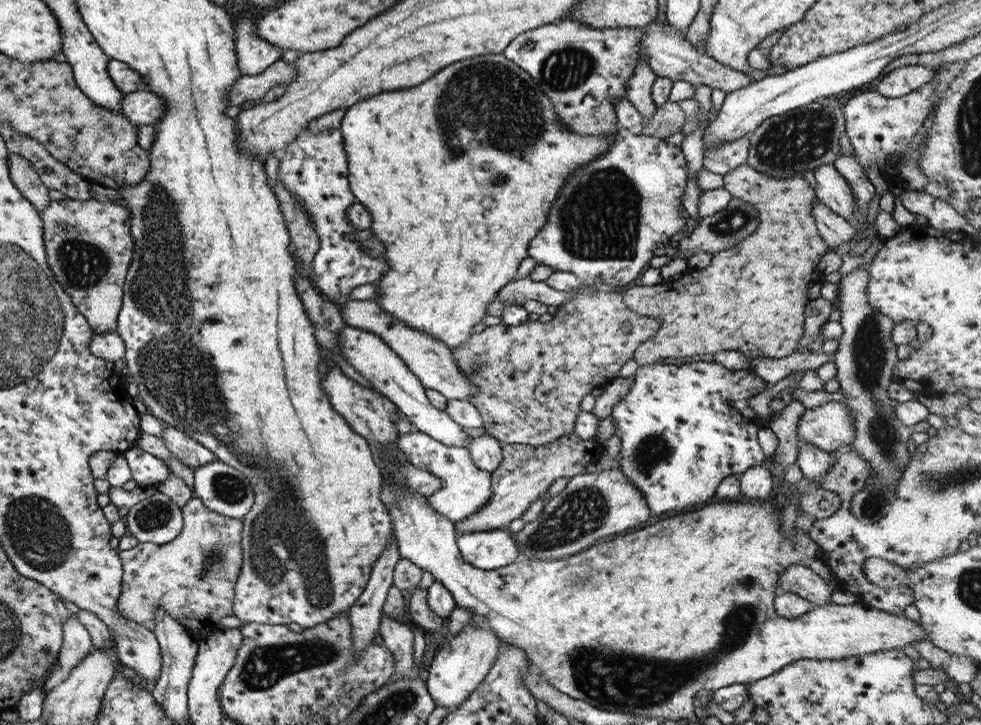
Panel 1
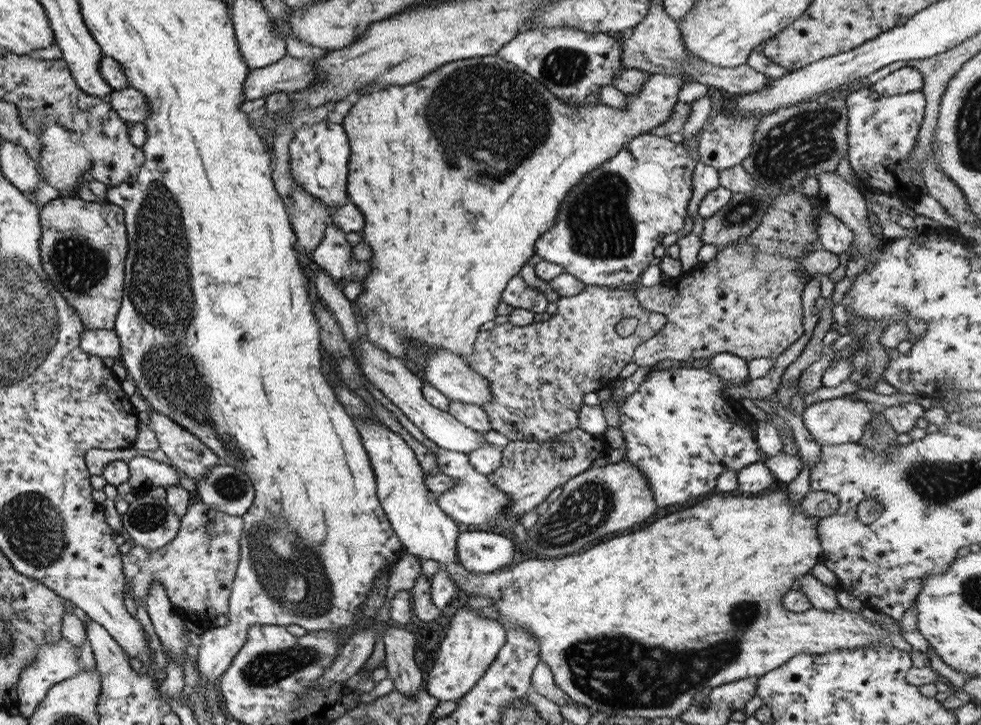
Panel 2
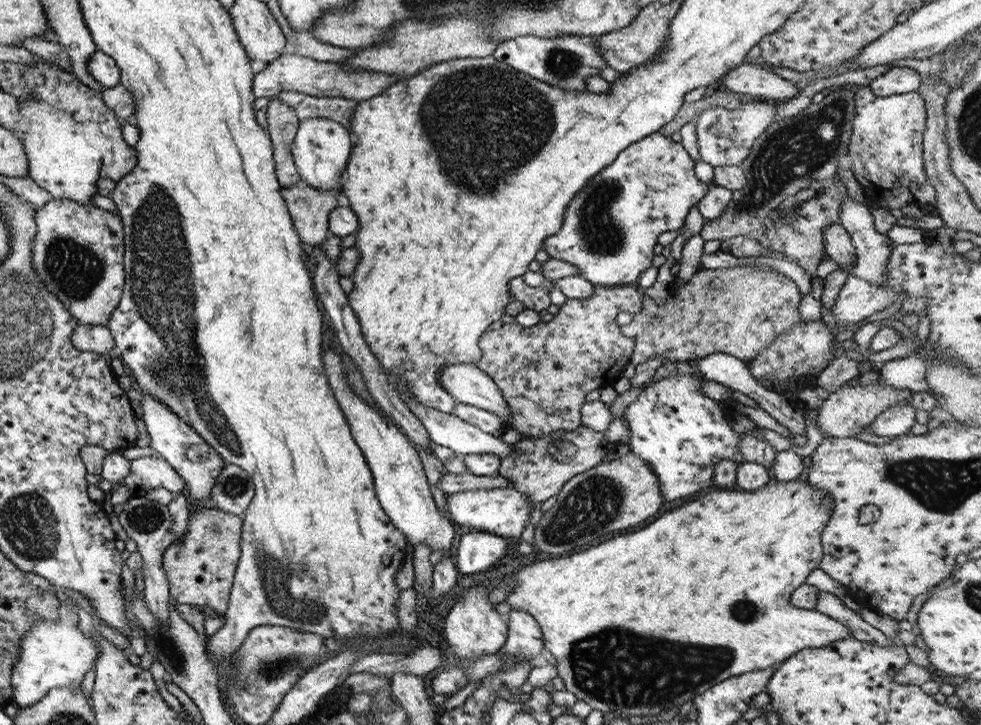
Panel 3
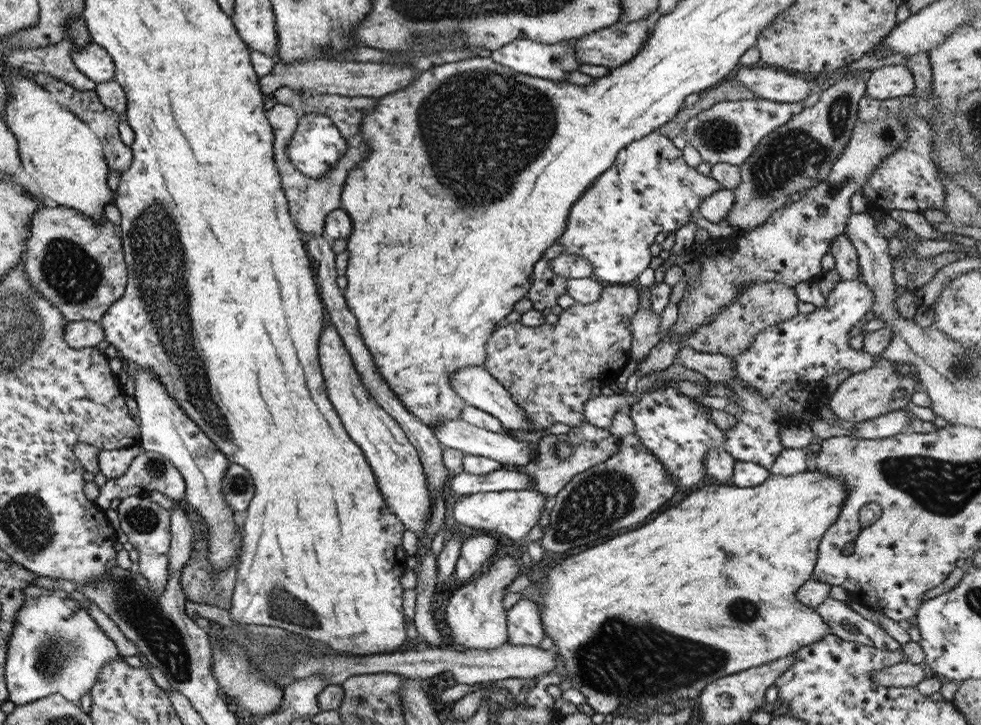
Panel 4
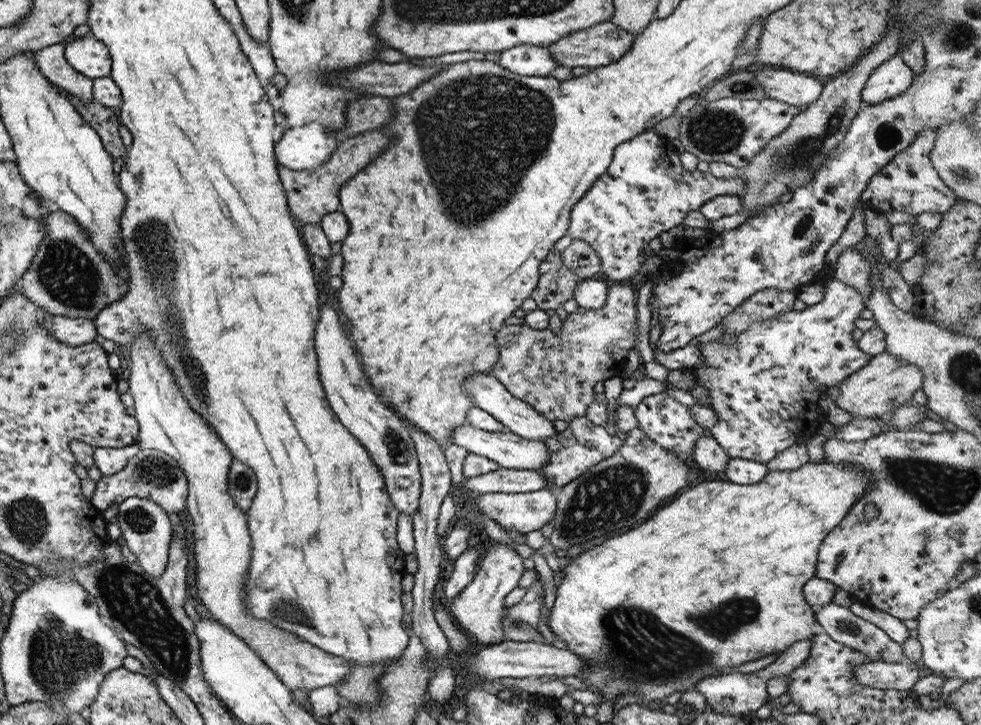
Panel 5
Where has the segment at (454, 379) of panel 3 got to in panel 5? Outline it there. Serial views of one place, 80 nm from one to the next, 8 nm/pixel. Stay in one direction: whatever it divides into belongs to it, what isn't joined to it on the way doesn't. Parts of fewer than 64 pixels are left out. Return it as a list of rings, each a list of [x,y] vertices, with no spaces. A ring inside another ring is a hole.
[[[475,373],[462,380],[462,388],[472,398],[475,407],[490,414],[497,422],[506,428],[507,433],[513,433],[527,440],[544,441],[544,438],[551,438],[558,432],[553,430],[553,425],[546,418],[543,418],[536,410],[533,410],[526,402],[513,398],[508,390],[491,374],[482,375]]]

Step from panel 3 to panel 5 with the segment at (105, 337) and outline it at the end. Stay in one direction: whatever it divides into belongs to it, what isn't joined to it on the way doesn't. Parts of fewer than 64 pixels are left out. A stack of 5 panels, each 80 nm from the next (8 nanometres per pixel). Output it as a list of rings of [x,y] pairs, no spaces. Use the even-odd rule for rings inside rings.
[[[46,313],[38,325],[47,329],[59,342],[69,346],[81,346],[98,340],[92,319],[65,318],[65,316],[54,316]]]

